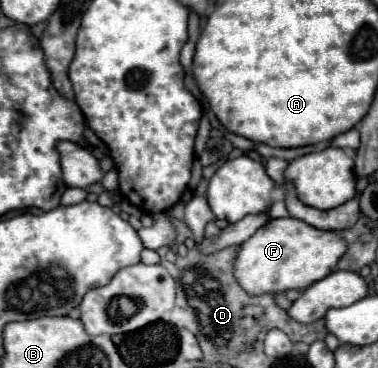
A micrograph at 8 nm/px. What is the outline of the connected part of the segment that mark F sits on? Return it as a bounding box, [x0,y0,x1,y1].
[233,217,347,295]

